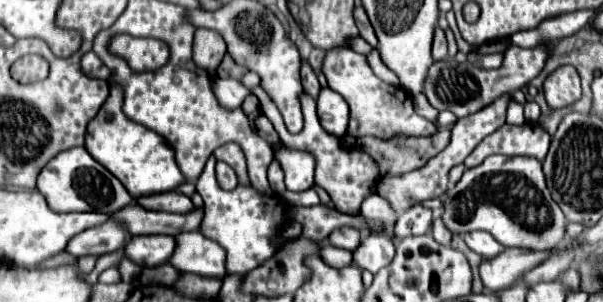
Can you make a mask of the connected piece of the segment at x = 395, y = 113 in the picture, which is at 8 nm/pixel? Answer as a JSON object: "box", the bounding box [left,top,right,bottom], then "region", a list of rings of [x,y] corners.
{"box":[323,49,437,139],"region":[[[333,49],[325,55],[323,73],[327,77],[329,87],[337,91],[351,109],[349,131],[347,131],[349,135],[353,137],[375,135],[375,137],[387,139],[397,133],[405,133],[405,135],[435,135],[437,133],[437,127],[431,121],[415,113],[413,95],[405,91],[403,87],[395,87],[381,81],[371,71],[365,55],[359,55],[353,49]]]}

